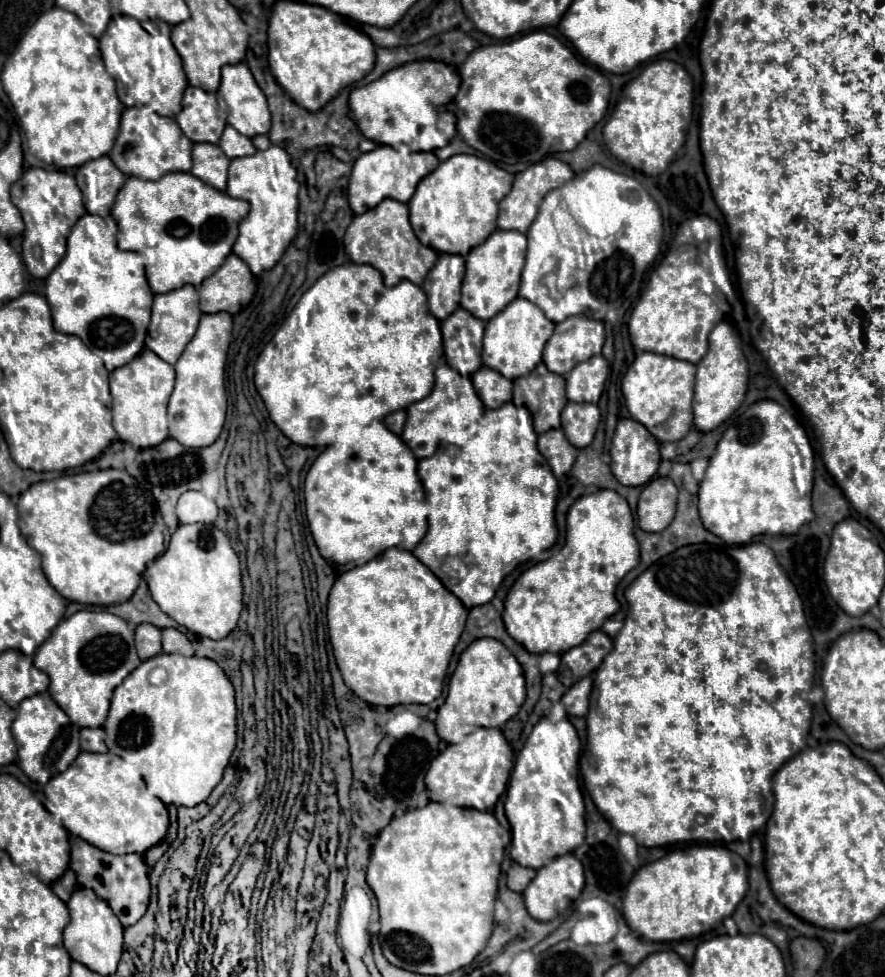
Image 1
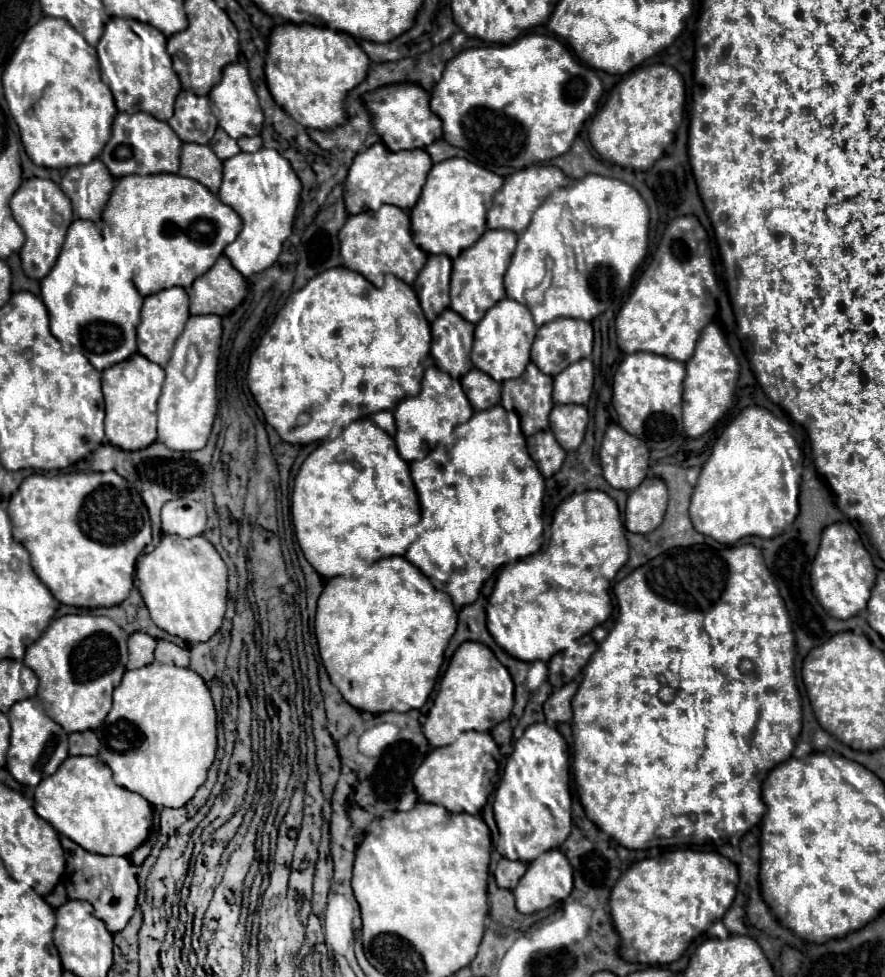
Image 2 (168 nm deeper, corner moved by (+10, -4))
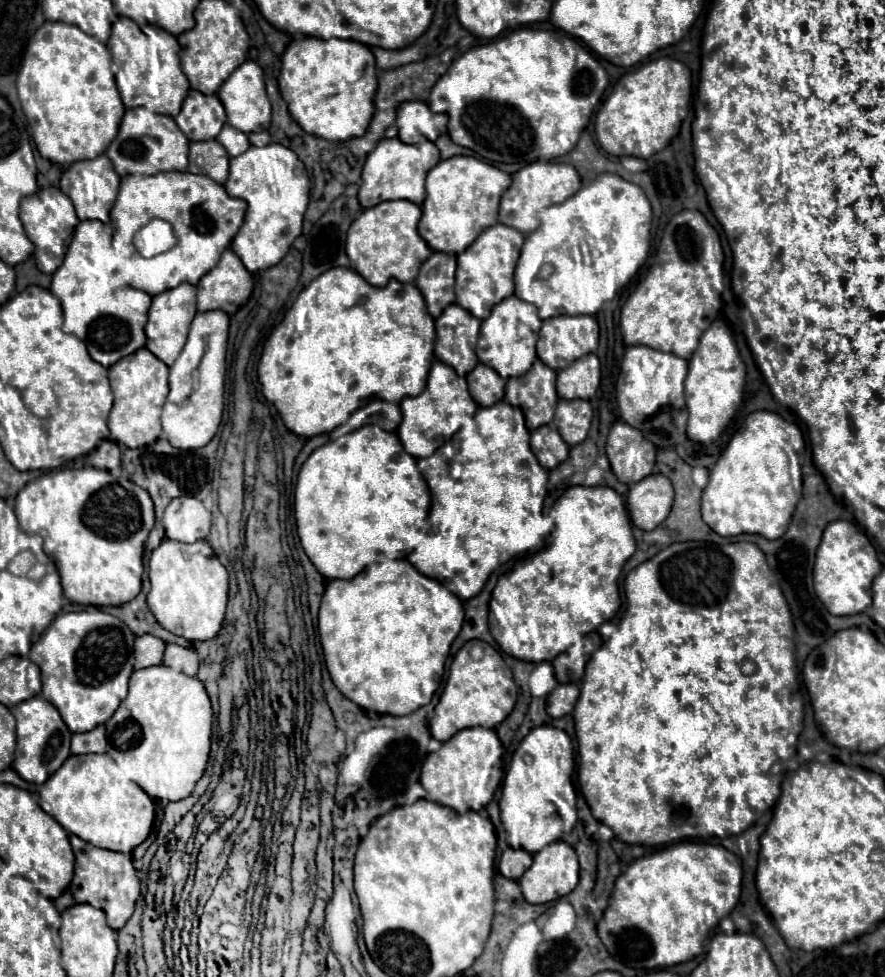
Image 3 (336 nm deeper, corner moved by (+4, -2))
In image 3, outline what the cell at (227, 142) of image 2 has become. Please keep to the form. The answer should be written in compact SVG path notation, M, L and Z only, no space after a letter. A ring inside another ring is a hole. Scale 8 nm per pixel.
M229 124L223 126L223 130L217 136L217 142L221 142L225 146L229 156L239 156L239 154L243 154L251 146L249 140L247 140L247 134L243 134L241 130L235 130Z

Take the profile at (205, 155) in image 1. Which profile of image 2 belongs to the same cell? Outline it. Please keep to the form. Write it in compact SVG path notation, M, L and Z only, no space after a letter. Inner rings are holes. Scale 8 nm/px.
M183 144L179 174L201 182L205 188L217 194L223 180L223 162L213 154L209 146Z

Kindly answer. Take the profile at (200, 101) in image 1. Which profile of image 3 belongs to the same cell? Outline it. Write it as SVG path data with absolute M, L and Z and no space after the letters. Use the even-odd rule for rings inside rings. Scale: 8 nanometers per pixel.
M191 90L175 122L189 140L215 140L225 124L225 108L217 96Z

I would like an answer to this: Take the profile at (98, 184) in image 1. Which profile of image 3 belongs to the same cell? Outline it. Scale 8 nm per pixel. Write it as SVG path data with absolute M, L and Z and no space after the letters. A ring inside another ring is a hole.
M101 154L93 160L81 160L71 164L61 176L61 192L71 198L79 220L101 220L109 224L109 212L119 192L119 174L115 172L111 160Z

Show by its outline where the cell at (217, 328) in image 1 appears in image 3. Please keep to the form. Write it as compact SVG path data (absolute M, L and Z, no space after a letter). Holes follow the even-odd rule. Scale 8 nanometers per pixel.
M199 312L189 328L187 344L171 366L169 396L163 406L163 432L175 448L203 448L219 430L223 416L223 384L225 384L225 354L229 336L229 316L225 312Z

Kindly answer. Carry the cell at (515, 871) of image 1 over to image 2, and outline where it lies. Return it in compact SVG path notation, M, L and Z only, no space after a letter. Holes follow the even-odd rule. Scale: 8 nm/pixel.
M501 858L495 870L495 880L499 888L507 888L513 890L517 886L517 882L521 880L521 876L525 874L527 866L523 862L511 862L507 858Z

